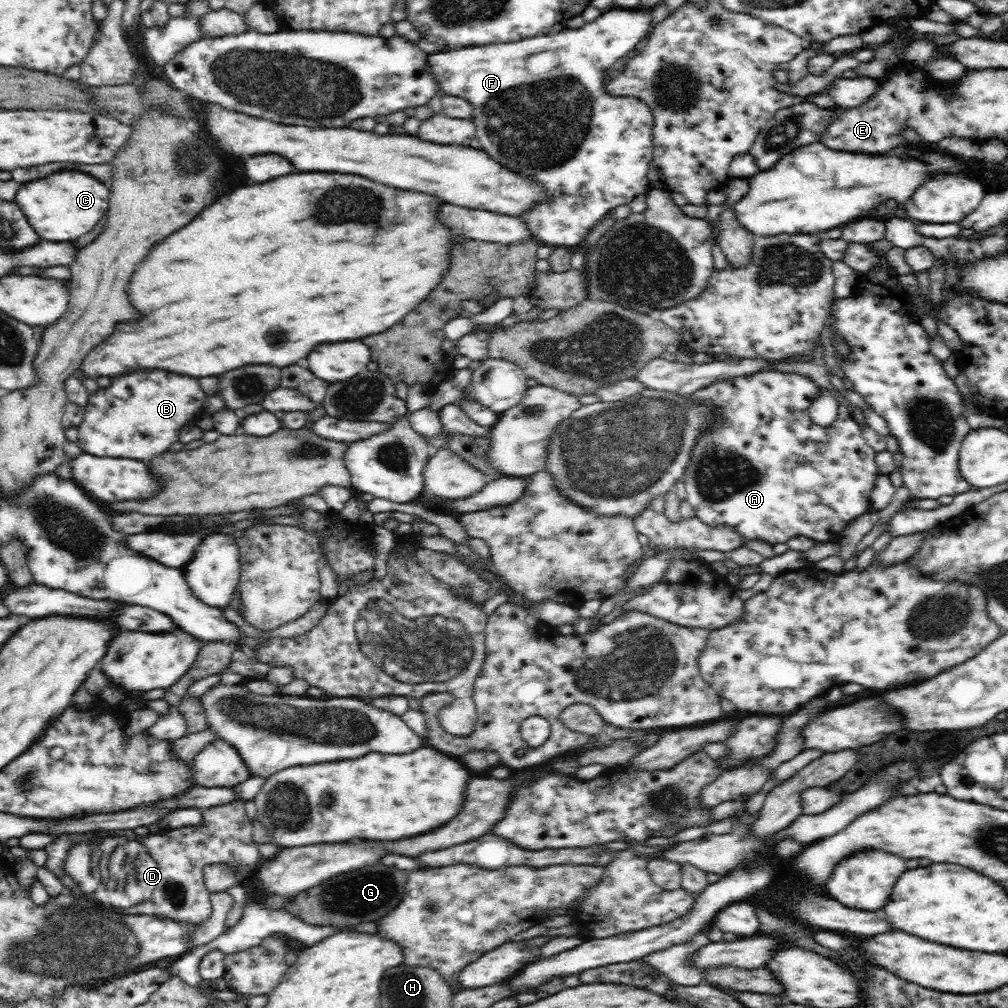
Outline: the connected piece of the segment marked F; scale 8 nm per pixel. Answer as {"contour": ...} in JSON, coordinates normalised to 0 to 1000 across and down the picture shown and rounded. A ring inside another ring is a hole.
{"contour":[[[633,8],[629,10],[605,10],[599,12],[595,18],[591,18],[589,22],[579,24],[577,28],[564,29],[560,28],[558,32],[546,33],[546,36],[532,36],[532,38],[522,38],[516,42],[504,42],[498,44],[488,44],[488,46],[470,46],[470,48],[462,48],[462,50],[439,51],[423,56],[423,66],[429,71],[437,91],[440,93],[448,93],[448,95],[456,95],[460,99],[464,99],[470,107],[470,121],[474,125],[472,129],[472,137],[478,145],[480,151],[486,153],[486,157],[492,157],[492,161],[504,165],[506,169],[510,169],[514,173],[525,175],[532,181],[540,184],[540,188],[544,188],[544,191],[548,192],[548,198],[543,201],[536,201],[523,211],[517,212],[515,217],[522,220],[524,226],[531,232],[534,238],[542,243],[563,245],[569,247],[577,238],[583,234],[586,226],[599,214],[607,210],[608,206],[615,202],[625,202],[627,196],[631,192],[642,191],[645,182],[641,173],[645,169],[647,161],[647,110],[643,104],[635,98],[627,96],[607,96],[601,93],[599,85],[599,73],[601,67],[605,67],[609,62],[619,57],[633,46],[633,44],[645,34],[647,25],[648,9]]]}

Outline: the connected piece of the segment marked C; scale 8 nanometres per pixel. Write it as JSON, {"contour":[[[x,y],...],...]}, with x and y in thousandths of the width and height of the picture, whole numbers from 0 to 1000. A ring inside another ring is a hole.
{"contour":[[[65,169],[50,173],[48,177],[36,181],[22,183],[15,194],[15,200],[41,236],[52,240],[67,240],[75,239],[99,220],[99,216],[105,212],[107,190],[109,188],[95,177],[83,171]]]}

